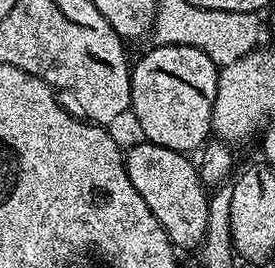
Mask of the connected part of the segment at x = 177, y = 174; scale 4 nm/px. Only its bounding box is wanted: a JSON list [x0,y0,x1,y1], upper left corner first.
[124,142,210,250]

